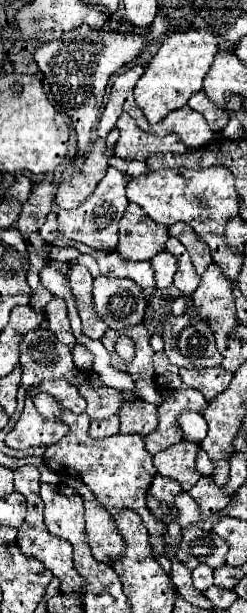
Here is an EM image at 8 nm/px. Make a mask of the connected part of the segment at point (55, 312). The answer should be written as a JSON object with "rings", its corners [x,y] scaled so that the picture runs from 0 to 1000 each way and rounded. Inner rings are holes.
{"rings":[[[211,488],[211,491],[186,498],[186,511],[194,511],[194,537],[235,550],[235,556],[251,556],[251,560],[275,563],[283,569],[300,569],[308,553],[300,553],[291,537],[283,537],[267,494],[259,494],[251,488]]]}

